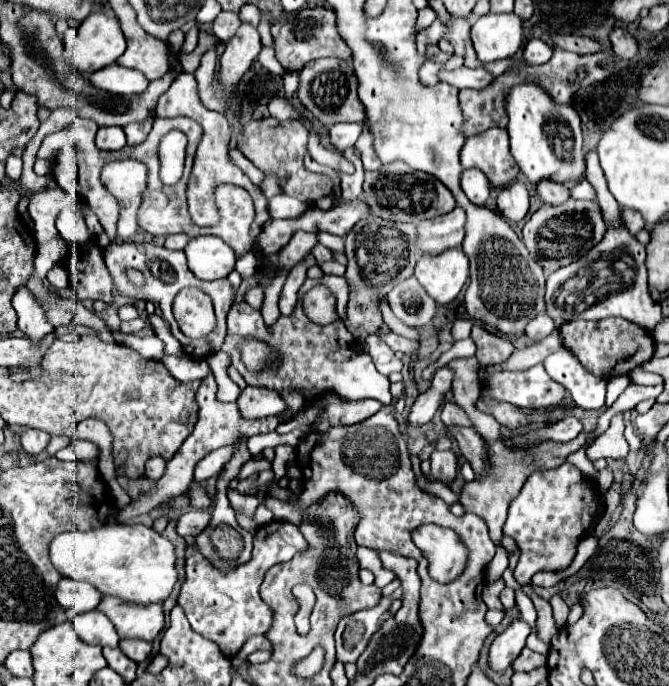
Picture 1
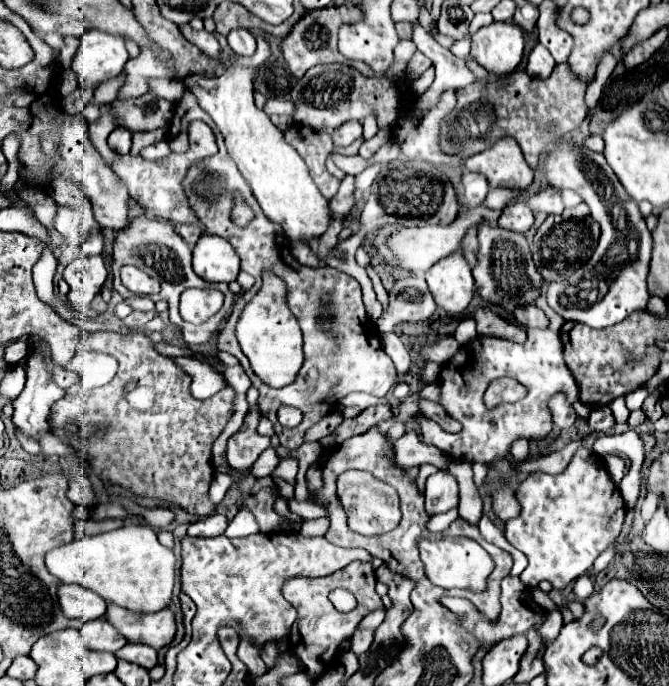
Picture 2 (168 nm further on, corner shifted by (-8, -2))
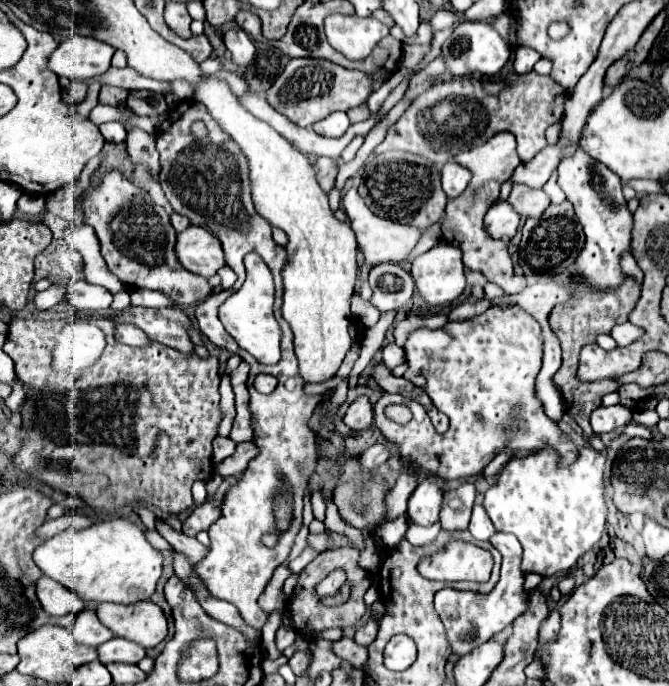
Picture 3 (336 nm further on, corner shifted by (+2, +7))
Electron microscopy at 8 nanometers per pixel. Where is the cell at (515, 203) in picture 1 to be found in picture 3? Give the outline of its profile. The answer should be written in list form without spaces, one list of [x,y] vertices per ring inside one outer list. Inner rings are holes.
[[[496,202],[496,206],[492,206],[484,216],[484,228],[496,240],[512,240],[518,232],[518,224],[520,216],[512,206],[508,206],[508,202]]]

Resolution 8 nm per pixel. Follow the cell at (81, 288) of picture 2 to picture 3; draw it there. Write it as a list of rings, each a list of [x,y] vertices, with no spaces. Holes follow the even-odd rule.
[[[52,284],[48,290],[36,292],[36,296],[34,296],[34,306],[36,306],[38,310],[48,310],[48,308],[56,306],[60,300],[64,300],[64,286]]]

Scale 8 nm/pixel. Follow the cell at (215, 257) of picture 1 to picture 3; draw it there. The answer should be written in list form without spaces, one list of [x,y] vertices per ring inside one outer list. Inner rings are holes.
[[[188,226],[188,230],[178,234],[176,244],[180,264],[194,274],[210,278],[226,264],[220,240],[200,226]]]

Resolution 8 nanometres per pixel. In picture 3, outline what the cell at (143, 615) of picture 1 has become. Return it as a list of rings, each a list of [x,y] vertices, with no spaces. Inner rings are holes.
[[[144,600],[130,606],[100,604],[96,612],[100,622],[108,630],[112,630],[114,636],[132,640],[144,646],[146,650],[158,646],[168,634],[166,616],[162,608],[156,606],[152,600]]]

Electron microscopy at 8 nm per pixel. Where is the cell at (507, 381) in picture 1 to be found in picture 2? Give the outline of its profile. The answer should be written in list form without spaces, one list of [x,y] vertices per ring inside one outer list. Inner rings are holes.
[[[538,329],[538,331],[526,331],[526,333],[528,333],[528,339],[526,339],[524,345],[518,345],[518,343],[512,343],[512,341],[504,341],[504,339],[494,339],[494,337],[480,337],[480,339],[472,341],[472,343],[464,345],[460,349],[460,353],[450,363],[446,363],[442,367],[442,371],[438,375],[438,385],[440,385],[440,391],[442,391],[440,405],[454,419],[458,419],[462,423],[462,431],[456,433],[456,435],[448,435],[434,421],[430,421],[426,417],[418,417],[420,435],[422,435],[424,443],[434,445],[434,447],[438,447],[444,453],[450,453],[452,459],[464,459],[468,463],[476,463],[476,461],[478,463],[492,463],[492,461],[504,457],[510,451],[512,441],[516,441],[518,437],[542,439],[542,437],[546,437],[550,433],[550,429],[552,429],[552,413],[550,413],[548,401],[554,395],[558,395],[558,393],[564,393],[570,399],[570,403],[578,401],[578,383],[574,381],[574,377],[570,375],[570,369],[564,363],[562,341],[560,341],[558,333],[554,333],[550,329]],[[496,377],[512,377],[512,379],[520,381],[528,389],[528,395],[524,399],[516,401],[516,403],[502,403],[502,405],[496,405],[494,409],[488,409],[482,403],[482,393],[488,387],[488,383],[492,379],[496,379]]]

